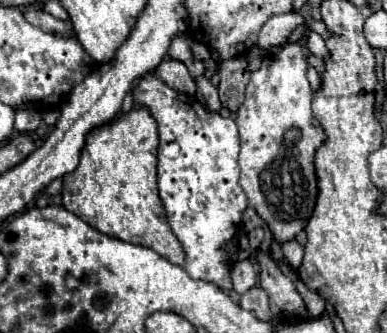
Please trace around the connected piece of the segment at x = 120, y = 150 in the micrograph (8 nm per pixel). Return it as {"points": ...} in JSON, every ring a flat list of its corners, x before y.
{"points":[[133,109,109,125,93,129,79,167,63,177,63,205,97,231,155,249,173,265,185,265,185,251,167,225,157,189,157,123,147,109]]}

